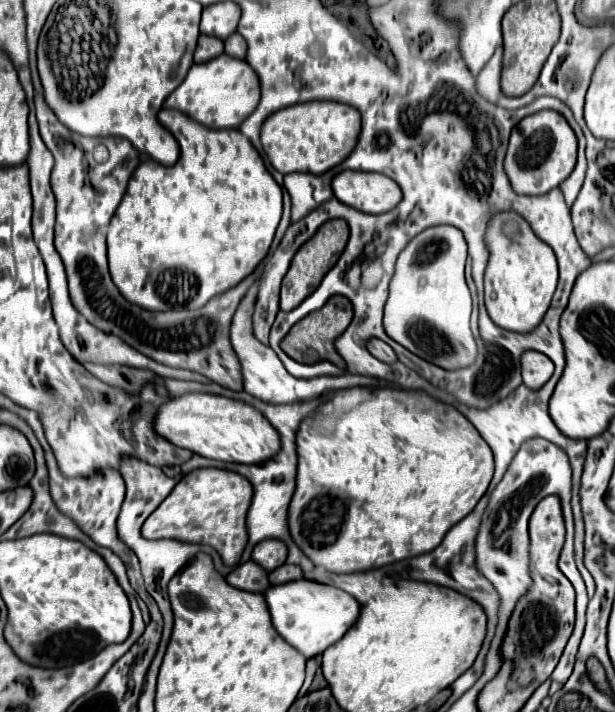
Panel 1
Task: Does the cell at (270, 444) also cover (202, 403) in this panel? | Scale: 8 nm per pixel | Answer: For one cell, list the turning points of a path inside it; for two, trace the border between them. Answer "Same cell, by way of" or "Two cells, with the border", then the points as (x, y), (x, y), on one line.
Same cell, by way of (266, 431), (238, 413), (207, 412)

